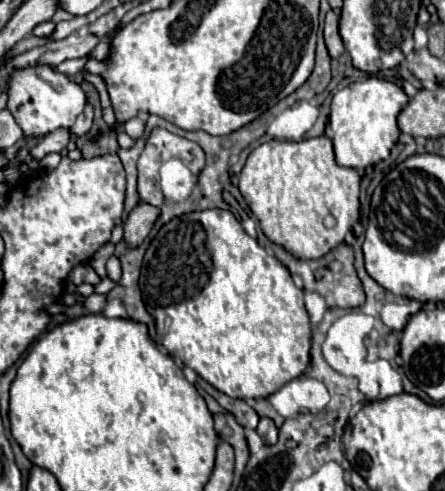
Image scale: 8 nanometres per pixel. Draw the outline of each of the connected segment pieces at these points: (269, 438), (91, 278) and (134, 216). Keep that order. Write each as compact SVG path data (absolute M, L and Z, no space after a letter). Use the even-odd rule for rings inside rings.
M260 417L256 431L264 439L264 443L268 443L268 445L274 445L278 439L278 427L274 425L274 421L270 417Z
M84 263L84 265L78 265L76 269L72 269L72 273L70 273L70 277L68 277L74 285L82 285L82 283L90 283L90 285L98 285L100 283L100 277L98 277L98 273L88 265L88 263Z
M138 203L124 223L124 243L128 247L138 247L148 237L158 213L160 211L156 207L148 203Z

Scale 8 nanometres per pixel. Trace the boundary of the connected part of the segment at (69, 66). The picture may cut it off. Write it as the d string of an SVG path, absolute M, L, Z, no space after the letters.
M86 58L69 59L55 67L55 70L67 75L79 73L85 66Z

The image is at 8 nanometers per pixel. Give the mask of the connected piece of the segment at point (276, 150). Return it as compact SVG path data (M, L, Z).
M322 135L304 141L270 141L258 145L250 155L240 173L238 185L242 197L246 199L252 213L258 217L264 235L294 253L300 259L316 259L328 253L332 247L344 241L346 233L352 229L352 223L360 215L360 175L350 167L340 167L334 161L332 141Z

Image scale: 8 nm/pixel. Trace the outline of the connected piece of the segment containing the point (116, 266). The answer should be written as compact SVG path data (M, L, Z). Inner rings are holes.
M114 255L107 262L107 274L116 283L121 278L121 264L119 259Z

